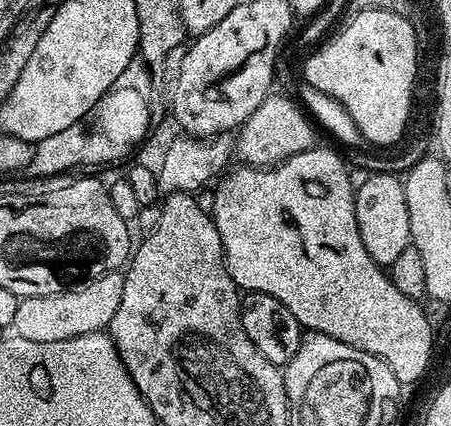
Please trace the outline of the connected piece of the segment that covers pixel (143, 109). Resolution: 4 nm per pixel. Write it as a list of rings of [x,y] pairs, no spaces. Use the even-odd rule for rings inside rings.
[[[141,57],[126,66],[125,71],[114,80],[110,88],[103,93],[94,107],[90,108],[82,121],[76,121],[54,136],[47,137],[35,145],[33,160],[29,164],[29,173],[36,176],[54,176],[72,168],[86,168],[112,164],[130,155],[132,150],[143,140],[151,127],[149,94],[130,84],[134,74],[142,74],[146,86],[152,90],[154,78],[150,68]],[[134,66],[134,68],[132,68]]]

